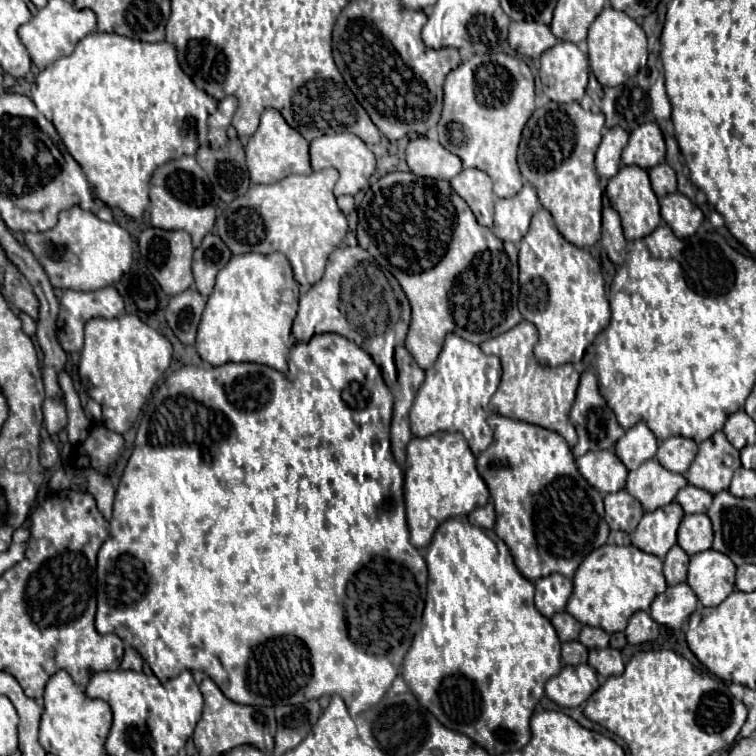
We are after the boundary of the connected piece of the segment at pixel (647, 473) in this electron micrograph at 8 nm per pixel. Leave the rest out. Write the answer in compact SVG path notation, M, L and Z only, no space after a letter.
M647 460L627 476L627 492L643 504L645 512L671 504L685 484L681 474L665 470L657 460Z

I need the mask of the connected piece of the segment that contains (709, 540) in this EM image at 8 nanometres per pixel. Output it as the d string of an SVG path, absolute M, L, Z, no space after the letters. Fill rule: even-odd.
M687 514L677 532L677 544L689 554L709 550L713 544L711 520L707 514Z

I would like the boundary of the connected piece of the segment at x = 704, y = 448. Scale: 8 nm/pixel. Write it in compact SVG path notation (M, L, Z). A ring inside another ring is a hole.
M715 432L699 444L697 458L685 476L689 484L717 494L729 488L731 476L739 466L739 450L729 444L723 432Z

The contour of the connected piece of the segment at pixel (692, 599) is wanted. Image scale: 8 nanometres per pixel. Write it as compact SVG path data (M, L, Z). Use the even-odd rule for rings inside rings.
M687 584L669 586L651 604L651 618L667 628L681 628L697 606L697 596Z

